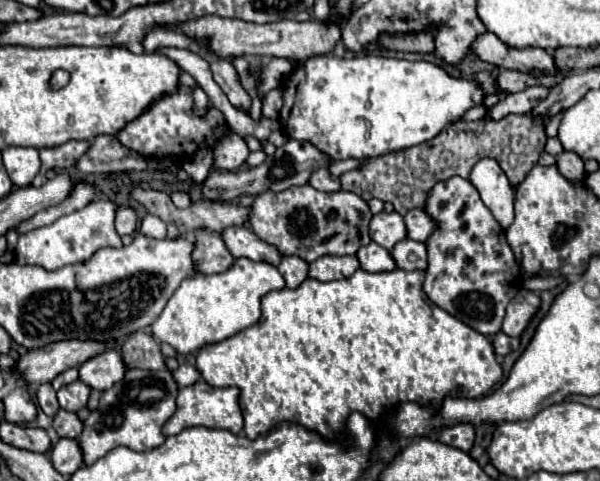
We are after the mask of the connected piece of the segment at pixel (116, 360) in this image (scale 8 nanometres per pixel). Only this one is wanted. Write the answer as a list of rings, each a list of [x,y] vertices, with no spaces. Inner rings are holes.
[[[107,350],[91,360],[87,360],[79,368],[79,380],[89,384],[93,390],[109,390],[115,382],[119,382],[127,372],[127,366],[117,350]]]

